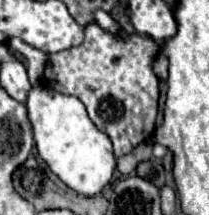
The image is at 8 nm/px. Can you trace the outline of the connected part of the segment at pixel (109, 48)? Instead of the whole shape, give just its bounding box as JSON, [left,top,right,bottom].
[45,23,159,157]

